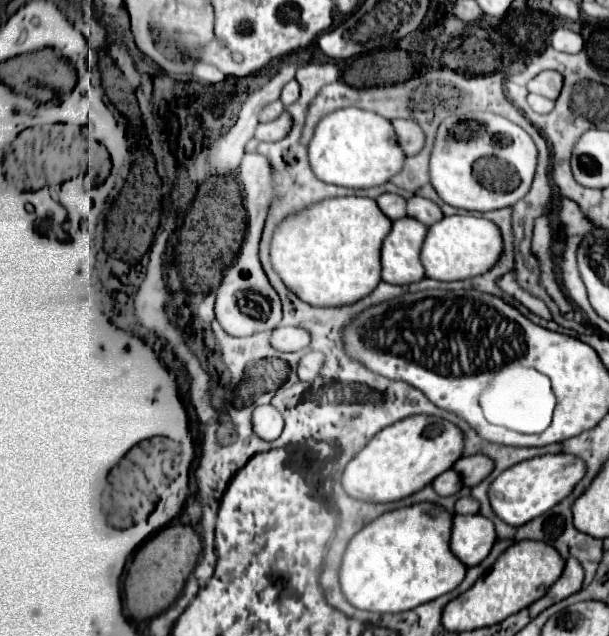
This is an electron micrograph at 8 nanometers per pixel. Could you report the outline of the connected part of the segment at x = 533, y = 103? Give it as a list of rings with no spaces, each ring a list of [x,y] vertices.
[[[528,95],[528,103],[536,113],[548,113],[554,107],[554,101],[550,101],[546,97],[540,97],[540,95]]]

